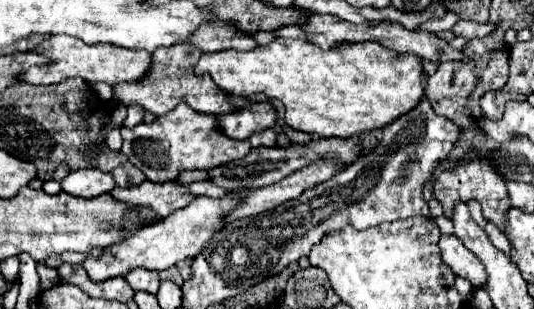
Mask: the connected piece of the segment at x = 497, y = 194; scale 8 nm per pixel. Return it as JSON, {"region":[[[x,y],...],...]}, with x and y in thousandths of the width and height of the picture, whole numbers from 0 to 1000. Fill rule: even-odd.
{"region":[[[886,479],[875,485],[875,518],[860,518],[860,531],[845,550],[826,557],[815,589],[811,589],[811,628],[815,641],[830,660],[830,686],[833,699],[845,706],[845,680],[848,680],[848,654],[856,641],[863,641],[867,654],[878,654],[882,641],[897,647],[904,667],[904,699],[912,712],[919,712],[923,725],[931,725],[934,738],[942,738],[942,699],[946,680],[953,680],[953,641],[949,641],[949,608],[946,608],[946,583],[938,576],[938,563],[927,550],[923,518],[908,511],[904,498],[893,498]]]}

